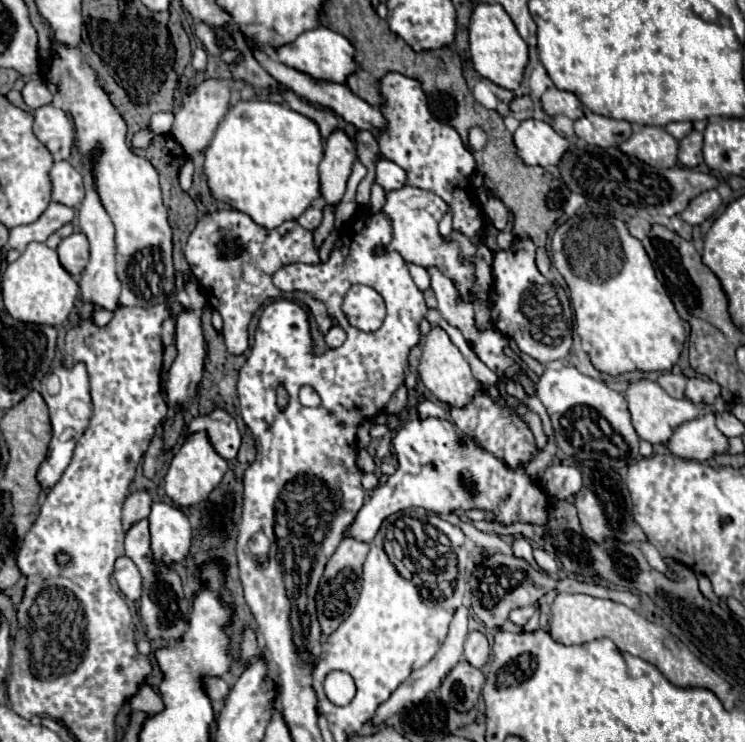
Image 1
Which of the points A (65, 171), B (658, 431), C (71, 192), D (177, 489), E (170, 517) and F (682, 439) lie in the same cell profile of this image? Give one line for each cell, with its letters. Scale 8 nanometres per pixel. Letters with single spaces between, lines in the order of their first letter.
A C
B
D
E
F

